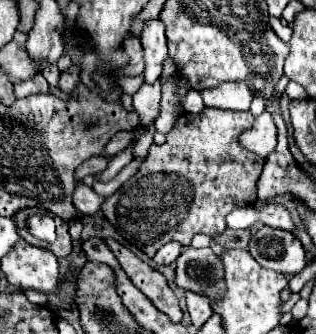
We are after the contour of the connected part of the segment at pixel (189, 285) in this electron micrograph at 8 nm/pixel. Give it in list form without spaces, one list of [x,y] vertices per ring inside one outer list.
[[[185,246],[175,268],[175,284],[187,292],[221,300],[225,294],[225,268],[213,248]]]

